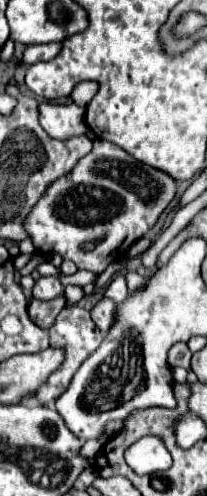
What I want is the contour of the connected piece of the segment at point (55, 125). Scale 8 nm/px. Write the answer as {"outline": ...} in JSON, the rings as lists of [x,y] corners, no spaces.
{"outline":[[[42,102],[38,106],[40,114],[40,126],[52,136],[52,138],[72,138],[86,132],[84,122],[84,108],[76,104],[52,104]]]}

